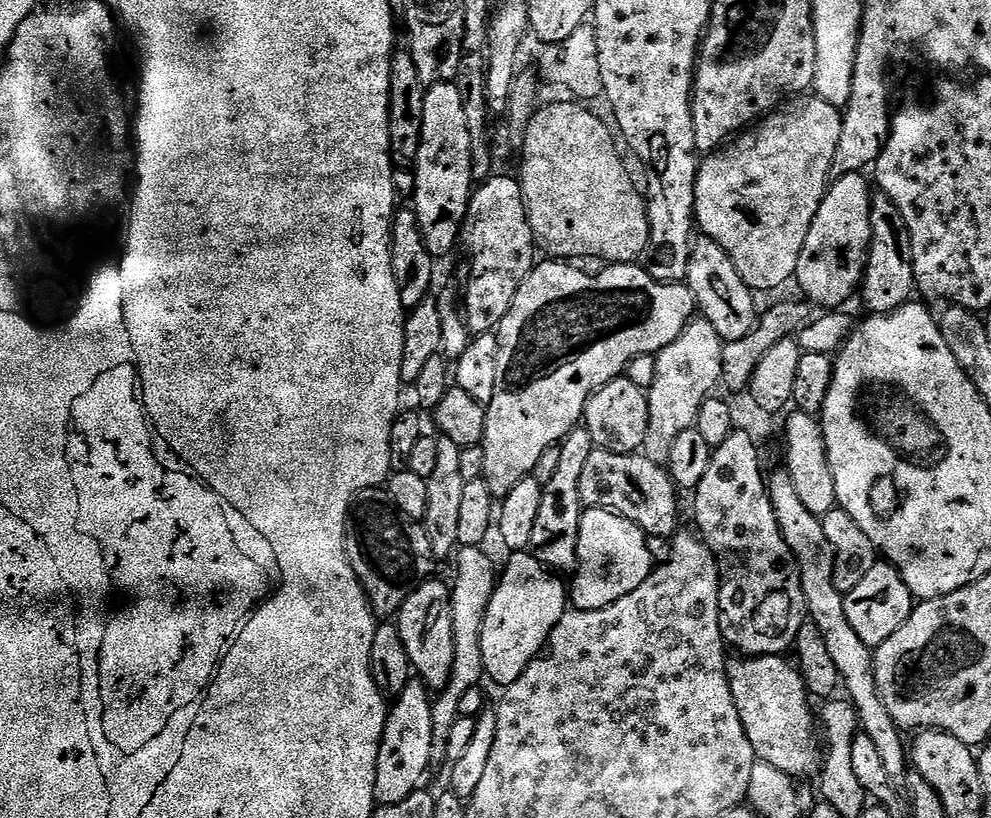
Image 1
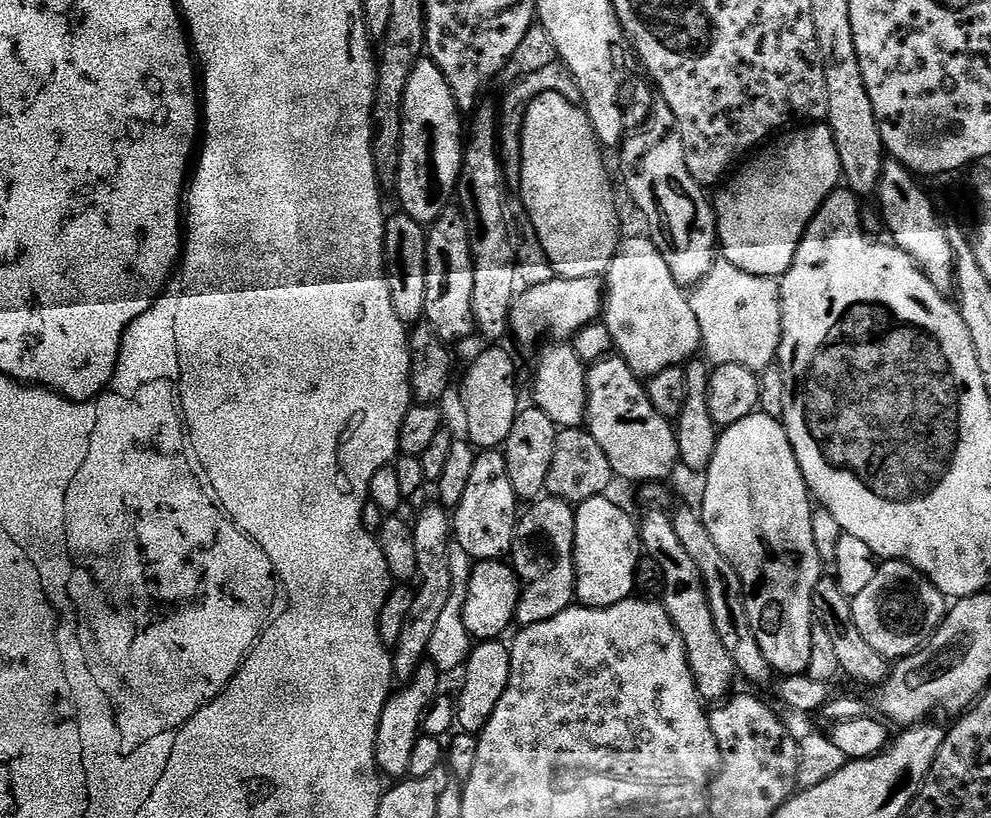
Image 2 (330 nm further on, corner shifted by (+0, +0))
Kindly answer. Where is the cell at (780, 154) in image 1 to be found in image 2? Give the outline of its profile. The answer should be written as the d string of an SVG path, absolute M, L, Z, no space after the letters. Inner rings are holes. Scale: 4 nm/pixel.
M816 122L811 126L797 127L792 131L784 134L789 136L781 135L775 141L777 144L773 148L765 147L756 154L761 156L753 155L747 161L749 164L728 185L725 183L719 189L721 192L714 196L716 234L723 259L738 266L738 270L746 270L746 274L783 277L794 262L800 239L803 238L809 222L816 217L816 211L824 205L828 195L837 191L842 180L838 150L834 146L832 131L827 123Z

